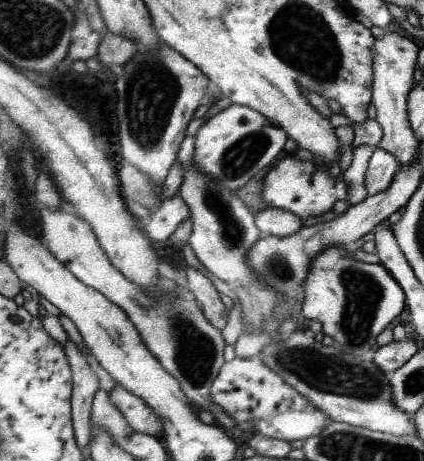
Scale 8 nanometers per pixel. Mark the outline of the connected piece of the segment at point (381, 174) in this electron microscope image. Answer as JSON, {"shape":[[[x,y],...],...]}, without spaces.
{"shape":[[[376,150],[371,154],[364,182],[368,195],[375,195],[385,191],[396,178],[401,165],[388,151]]]}

